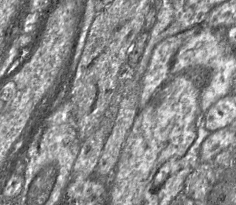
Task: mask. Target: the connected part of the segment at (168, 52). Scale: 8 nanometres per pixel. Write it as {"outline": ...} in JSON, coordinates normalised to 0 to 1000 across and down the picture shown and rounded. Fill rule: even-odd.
{"outline":[[[809,137],[708,180],[661,220],[593,405],[589,537],[610,527],[648,463],[712,395],[733,278],[831,151],[835,137]]]}

